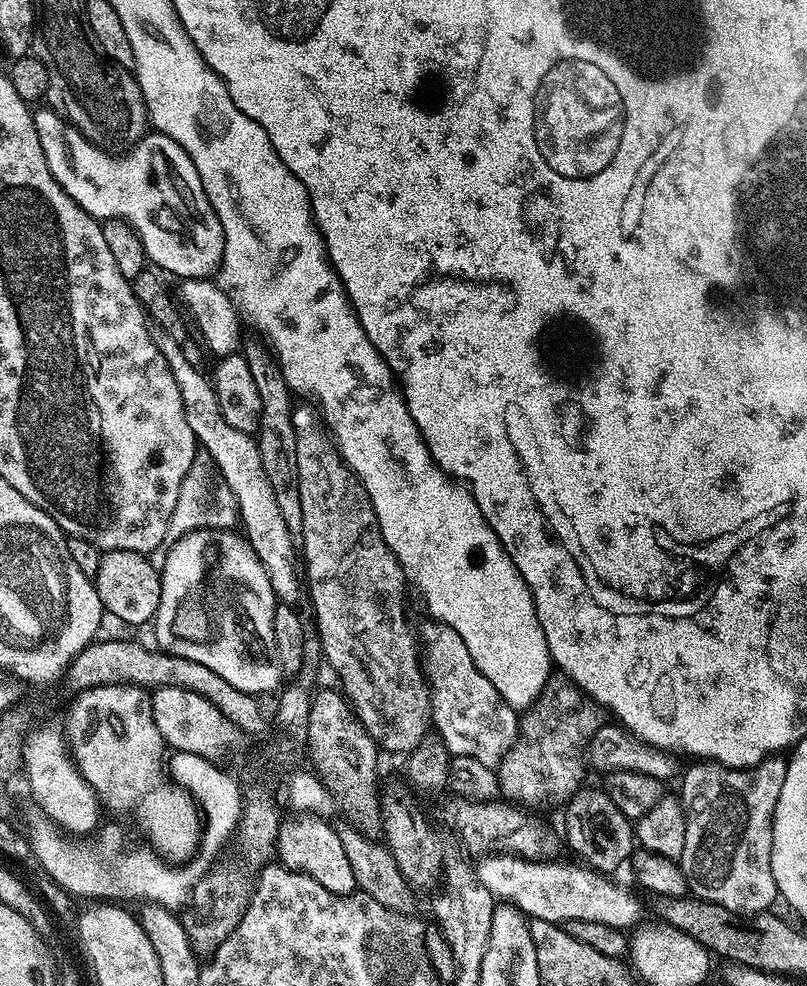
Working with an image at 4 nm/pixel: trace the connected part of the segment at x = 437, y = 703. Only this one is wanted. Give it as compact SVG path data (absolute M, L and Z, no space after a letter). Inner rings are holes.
M439 622L430 625L426 634L428 642L424 650L425 671L429 680L429 696L431 698L432 723L435 731L440 732L440 742L449 755L470 757L490 769L499 767L503 757L519 739L519 715L498 694L494 684L474 665L474 660L465 642L453 627Z

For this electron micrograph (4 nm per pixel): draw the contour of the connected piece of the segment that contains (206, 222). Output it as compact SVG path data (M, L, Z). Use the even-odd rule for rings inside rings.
M47 106L41 108L41 112L35 113L34 119L46 166L50 166L50 174L54 174L58 186L66 190L75 204L82 206L88 214L101 222L124 221L139 236L147 261L163 273L174 274L178 276L177 279L183 280L209 279L219 271L225 246L222 224L206 197L197 167L178 142L174 142L168 135L150 132L120 151L122 153L112 154L90 142L74 125L60 120L59 111Z

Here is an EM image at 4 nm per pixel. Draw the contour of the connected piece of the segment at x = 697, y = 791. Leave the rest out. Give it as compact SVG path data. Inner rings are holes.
M769 758L761 764L755 764L753 768L728 768L724 764L715 762L692 762L684 772L684 781L680 784L678 799L684 806L684 817L686 818L686 843L682 846L682 854L678 861L685 880L688 881L688 892L695 899L714 902L718 906L726 906L726 910L736 912L739 916L755 916L769 911L772 903L777 903L778 893L774 874L770 870L770 846L772 845L772 819L774 810L778 806L778 794L782 794L782 782L786 782L787 759Z

